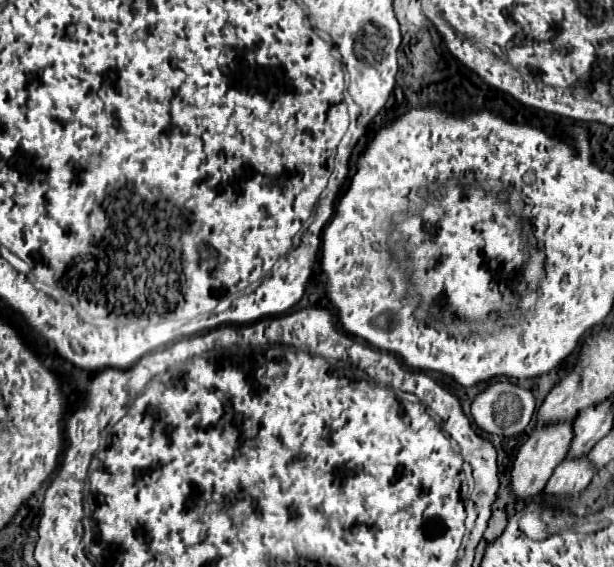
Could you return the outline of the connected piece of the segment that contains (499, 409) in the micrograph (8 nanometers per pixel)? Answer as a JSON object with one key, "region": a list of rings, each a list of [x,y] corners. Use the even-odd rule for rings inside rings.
{"region":[[[497,380],[491,386],[487,386],[481,394],[477,394],[471,402],[471,416],[475,424],[489,432],[489,434],[499,434],[499,436],[513,436],[525,430],[525,426],[531,422],[535,410],[535,398],[527,388],[517,386],[511,380]]]}

